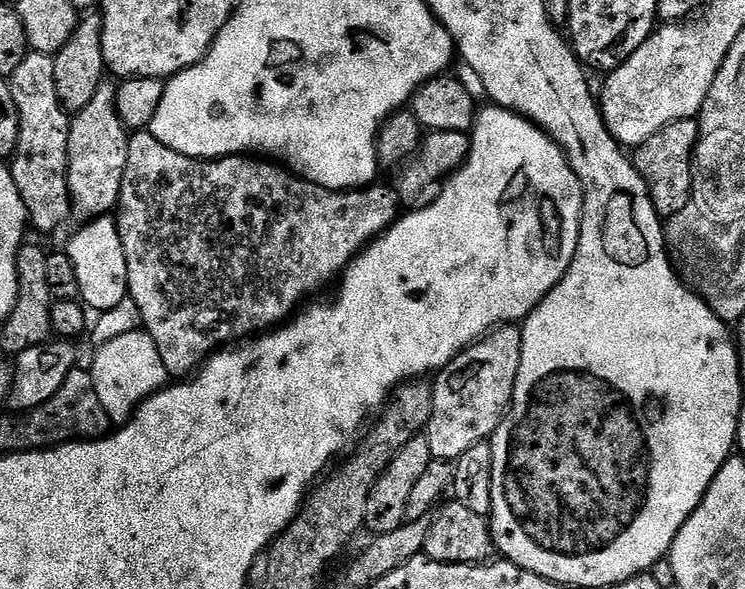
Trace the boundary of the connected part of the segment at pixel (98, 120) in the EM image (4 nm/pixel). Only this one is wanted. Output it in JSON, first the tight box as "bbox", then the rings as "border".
{"bbox":[68,83,130,221],"border":[[[115,83],[100,84],[98,94],[71,117],[68,125],[68,206],[73,221],[107,217],[120,203],[130,132],[116,110],[116,89]]]}

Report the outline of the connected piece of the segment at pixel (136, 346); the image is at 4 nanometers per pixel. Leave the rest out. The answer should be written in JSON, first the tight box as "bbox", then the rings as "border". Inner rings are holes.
{"bbox":[90,330,170,426],"border":[[[137,330],[113,338],[95,349],[96,357],[92,360],[90,371],[94,390],[98,390],[98,402],[106,410],[109,421],[119,426],[136,411],[136,407],[169,383],[170,377],[154,346],[154,338],[147,331]]]}

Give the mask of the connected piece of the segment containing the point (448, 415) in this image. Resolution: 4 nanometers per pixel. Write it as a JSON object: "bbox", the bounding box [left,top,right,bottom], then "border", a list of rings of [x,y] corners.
{"bbox":[422,324,521,462],"border":[[[501,324],[499,328],[493,328],[481,340],[471,344],[469,348],[463,348],[460,355],[452,359],[451,364],[440,369],[432,384],[430,422],[422,433],[430,446],[433,460],[455,462],[462,454],[466,454],[466,450],[470,450],[470,446],[485,443],[496,431],[509,404],[512,403],[512,391],[514,390],[514,382],[518,378],[521,354],[521,329],[511,324]]]}

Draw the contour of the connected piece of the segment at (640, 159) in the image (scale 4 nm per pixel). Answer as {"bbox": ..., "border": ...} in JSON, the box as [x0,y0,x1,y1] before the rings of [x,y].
{"bbox":[634,119,701,217],"border":[[[695,119],[675,121],[635,149],[634,163],[636,169],[648,181],[653,201],[661,202],[660,200],[664,200],[662,212],[665,217],[673,216],[675,212],[682,210],[682,206],[686,206],[686,202],[690,202],[692,157],[700,134],[701,131]]]}

